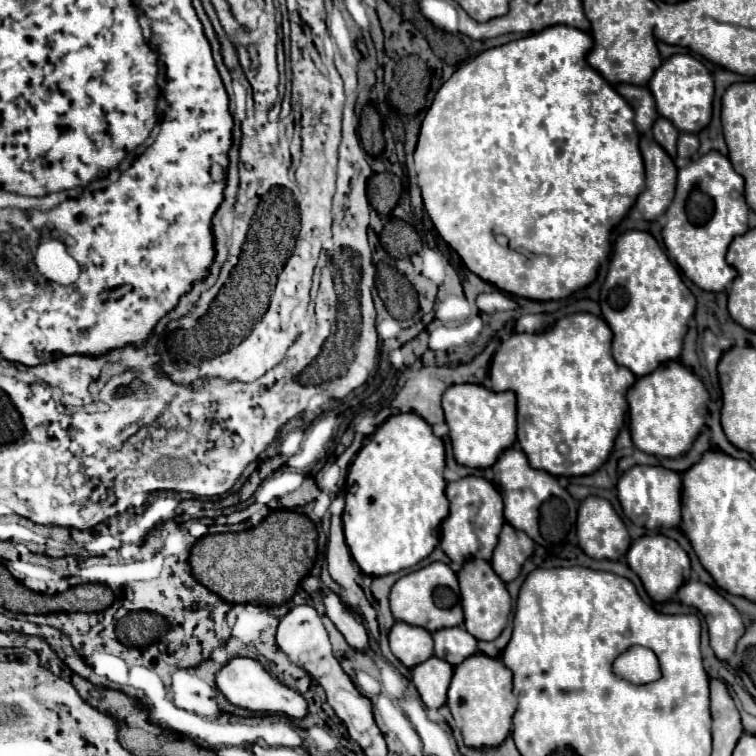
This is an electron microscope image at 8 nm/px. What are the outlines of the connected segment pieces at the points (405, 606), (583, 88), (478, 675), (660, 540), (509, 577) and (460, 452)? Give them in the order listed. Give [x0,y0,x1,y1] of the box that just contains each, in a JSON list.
[[389,563,463,633],[415,25,645,301],[447,651,517,749],[627,535,691,601],[491,523,533,583],[443,383,515,469]]

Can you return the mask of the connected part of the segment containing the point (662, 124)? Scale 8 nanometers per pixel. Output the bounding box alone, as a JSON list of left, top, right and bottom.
[651,117,679,157]

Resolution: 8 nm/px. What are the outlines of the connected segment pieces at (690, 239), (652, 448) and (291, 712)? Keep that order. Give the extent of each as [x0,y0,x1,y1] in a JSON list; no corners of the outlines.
[[663,151,749,291],[627,361,709,457],[217,657,307,719]]

